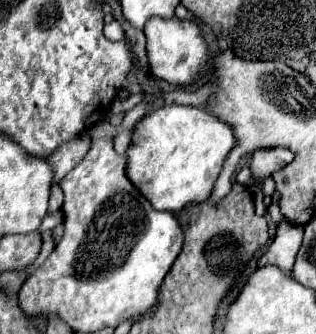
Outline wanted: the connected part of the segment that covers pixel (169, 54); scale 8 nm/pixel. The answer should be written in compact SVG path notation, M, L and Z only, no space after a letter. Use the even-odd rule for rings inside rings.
M151 18L145 24L147 36L147 56L151 74L173 84L173 86L189 86L197 78L205 76L209 64L209 44L201 32L201 28L193 20L179 20L179 18Z

